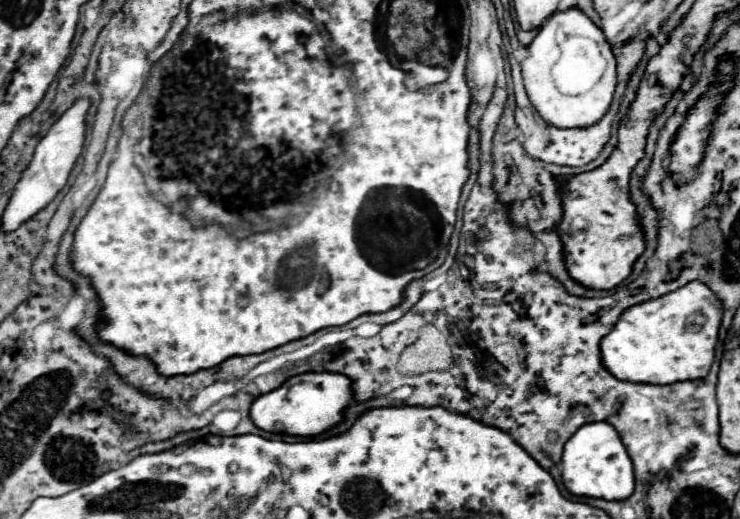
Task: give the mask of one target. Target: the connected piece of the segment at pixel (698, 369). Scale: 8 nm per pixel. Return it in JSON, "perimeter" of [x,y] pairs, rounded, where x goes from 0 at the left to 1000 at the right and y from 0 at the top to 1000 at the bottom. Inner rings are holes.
{"perimeter":[[[934,543],[901,570],[891,570],[885,578],[874,578],[869,586],[858,586],[847,593],[834,624],[826,632],[820,647],[812,651],[812,701],[826,717],[834,732],[842,736],[866,736],[866,740],[909,740],[918,732],[945,732],[953,728],[964,690],[969,663],[969,636],[974,624],[974,582],[969,570],[950,547]]]}

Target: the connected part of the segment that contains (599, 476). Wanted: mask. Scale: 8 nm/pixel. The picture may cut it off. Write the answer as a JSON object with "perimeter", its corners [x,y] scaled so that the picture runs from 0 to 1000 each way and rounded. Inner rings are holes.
{"perimeter":[[[799,813],[788,817],[761,859],[758,882],[761,933],[772,952],[818,960],[818,963],[847,963],[855,952],[858,921],[853,882],[831,832],[831,825],[820,813]]]}

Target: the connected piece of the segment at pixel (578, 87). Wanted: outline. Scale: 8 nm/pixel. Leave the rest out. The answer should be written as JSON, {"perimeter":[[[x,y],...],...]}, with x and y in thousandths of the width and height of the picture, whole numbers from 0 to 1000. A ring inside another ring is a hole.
{"perimeter":[[[782,15],[750,23],[728,54],[728,66],[712,96],[715,108],[704,119],[709,173],[718,200],[739,239],[753,247],[796,247],[820,220],[834,162],[834,123],[818,66],[799,42],[796,31],[791,31]],[[764,116],[782,116],[782,139],[788,139],[788,146],[769,150],[758,123]]]}

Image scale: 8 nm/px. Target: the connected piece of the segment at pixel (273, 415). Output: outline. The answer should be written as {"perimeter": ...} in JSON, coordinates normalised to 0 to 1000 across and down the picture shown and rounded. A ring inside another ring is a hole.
{"perimeter":[[[415,717],[393,724],[377,748],[342,771],[336,786],[336,805],[342,817],[358,832],[385,832],[396,840],[428,840],[461,809],[464,786],[477,767],[474,732],[464,721],[447,717]]]}

